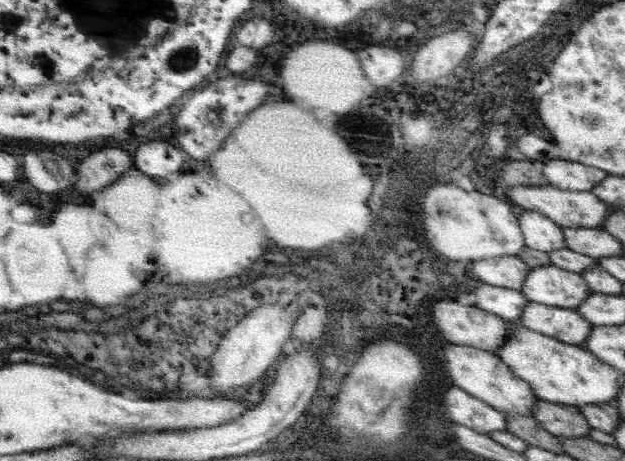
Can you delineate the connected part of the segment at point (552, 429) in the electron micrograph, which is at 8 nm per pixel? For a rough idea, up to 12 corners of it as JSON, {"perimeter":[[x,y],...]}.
{"perimeter":[[536,400],[532,418],[556,438],[590,434],[580,410]]}

